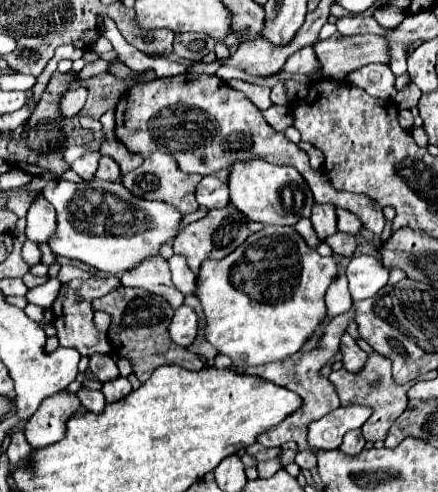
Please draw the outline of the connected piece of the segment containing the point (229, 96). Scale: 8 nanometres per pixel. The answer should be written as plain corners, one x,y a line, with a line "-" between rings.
176,75
136,83
116,105
114,133
130,153
138,153
144,159
154,151
170,153
184,173
198,173
202,177
214,175
220,169
230,169
236,161
264,159
276,165
292,165
310,185
316,203
330,203
352,211
374,235
380,235
384,229
382,209
374,201
366,195
336,191
330,187
324,173
310,167
308,155
298,145
288,141
284,133
276,133
264,121
260,109
254,109
242,93
230,89
216,75

